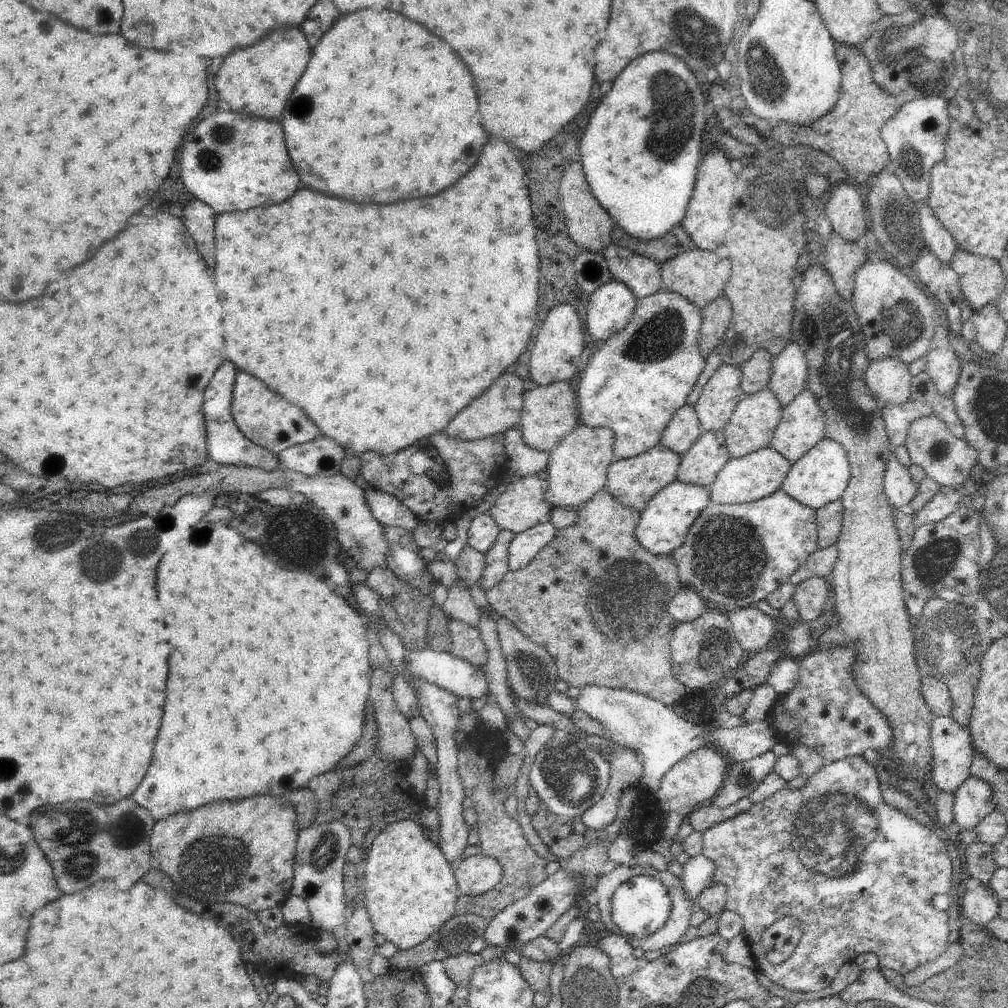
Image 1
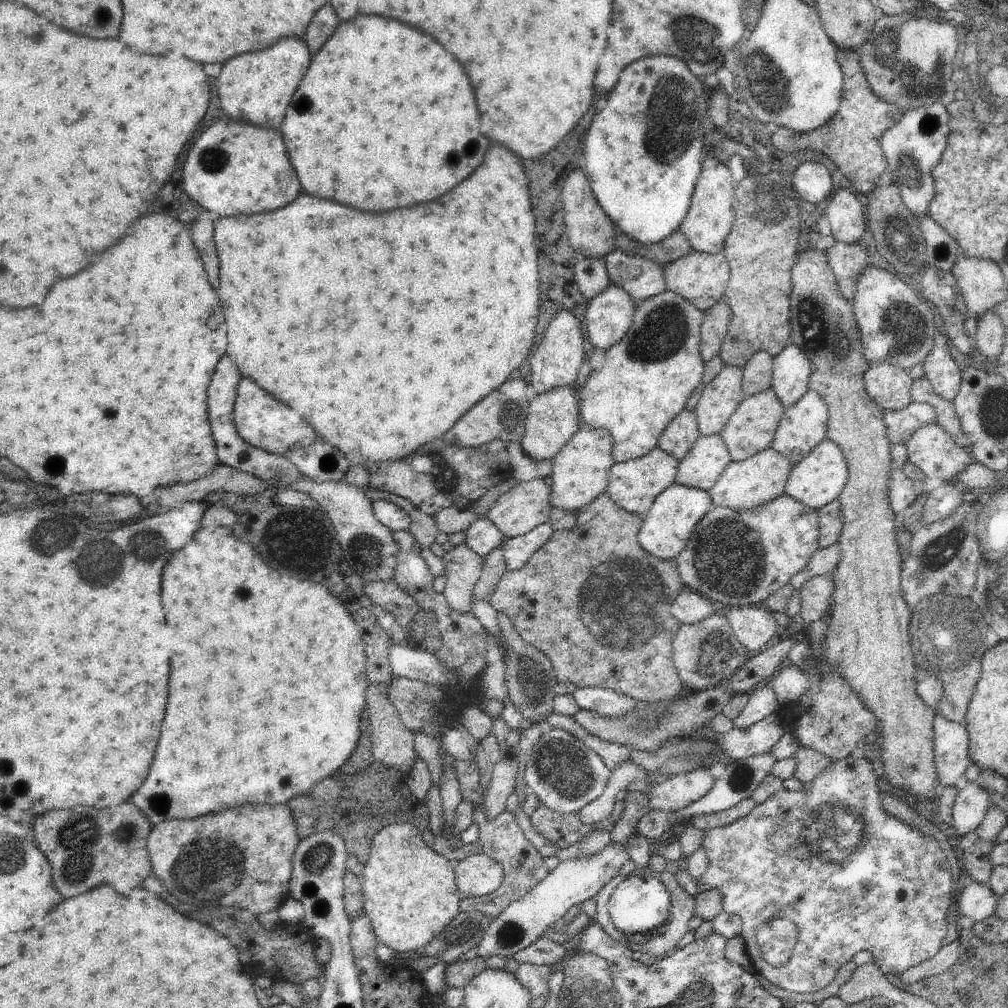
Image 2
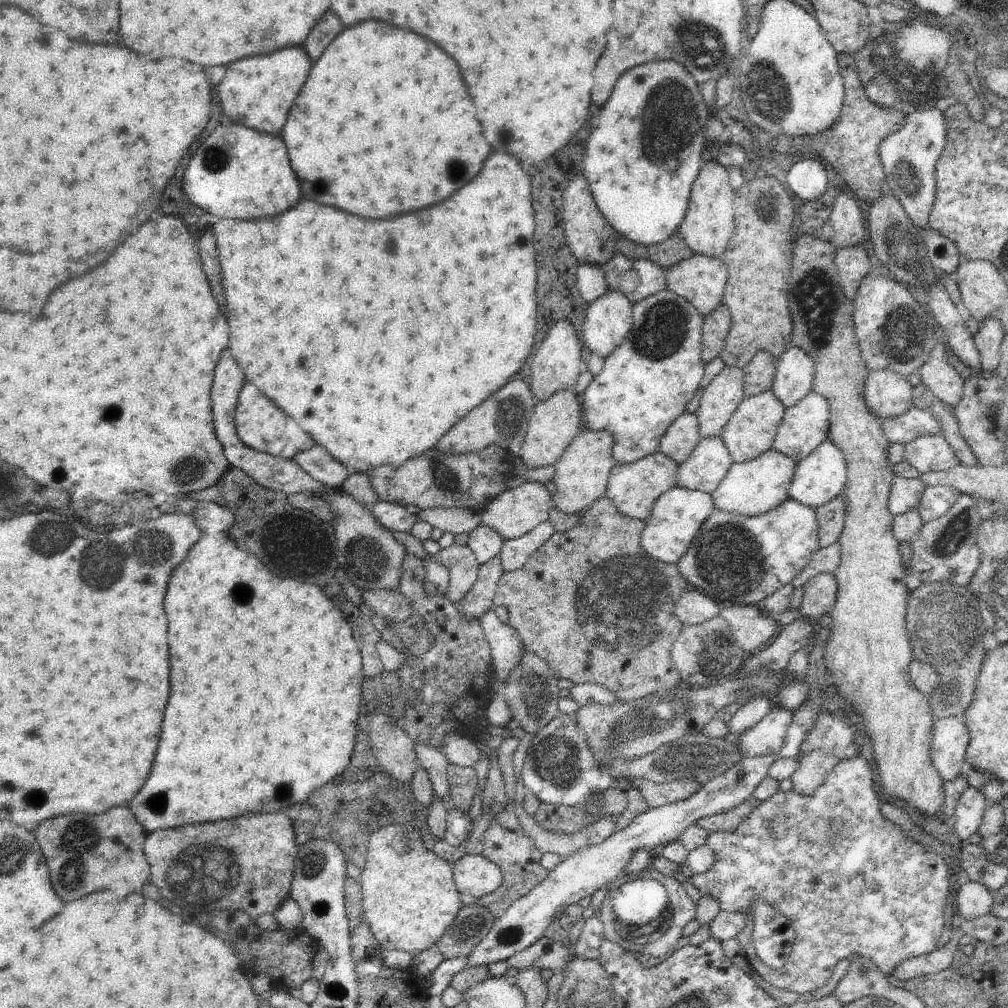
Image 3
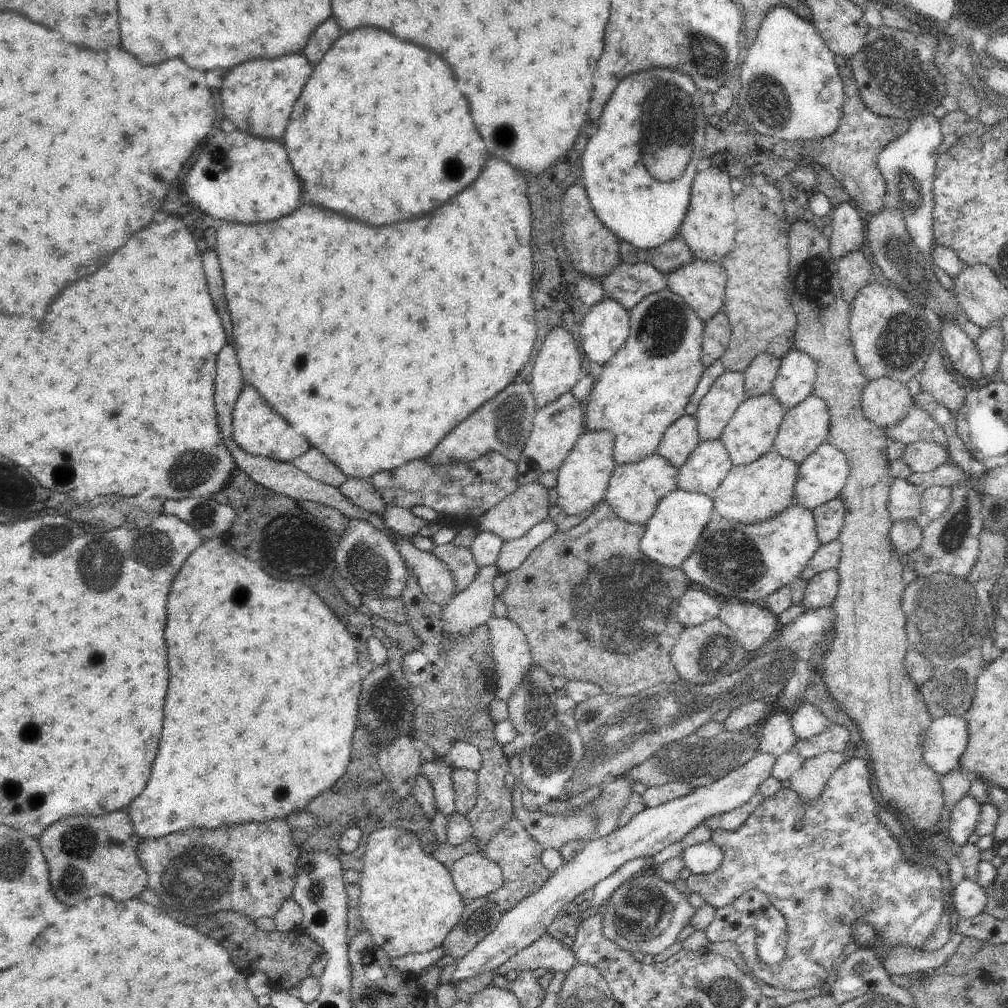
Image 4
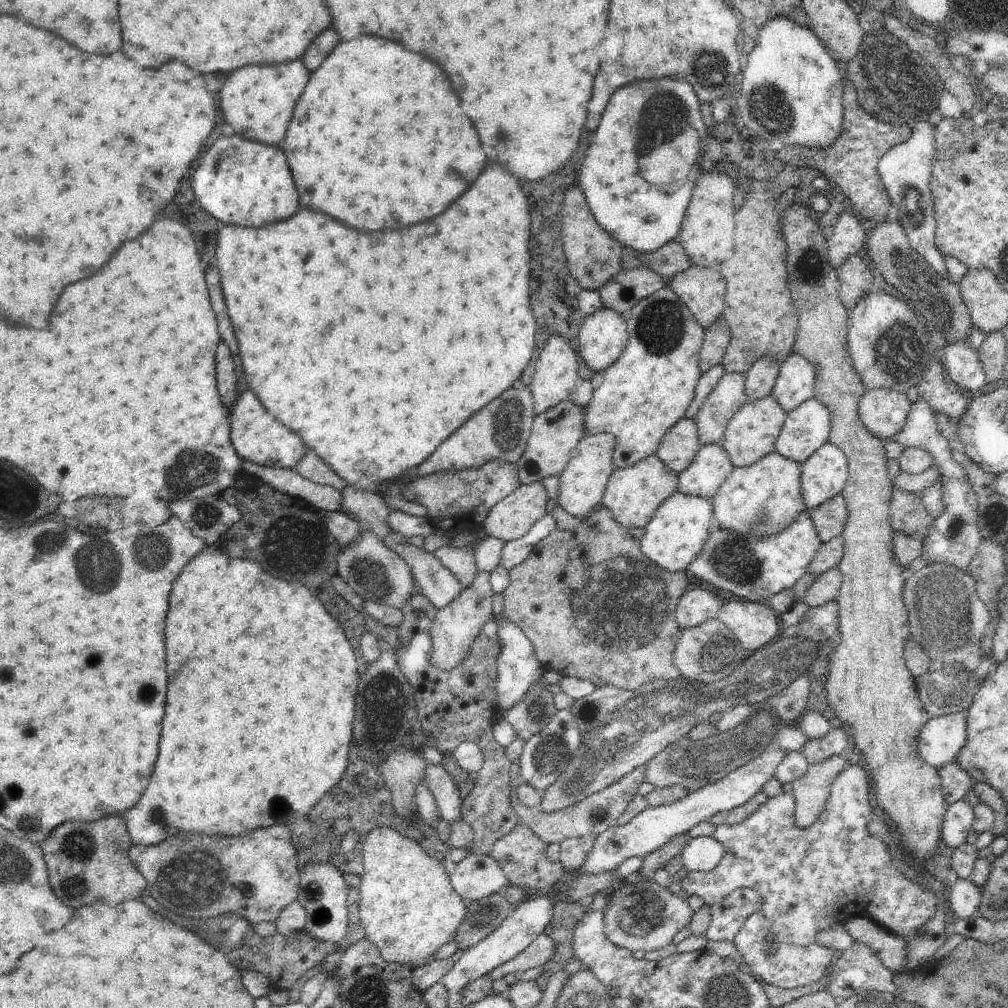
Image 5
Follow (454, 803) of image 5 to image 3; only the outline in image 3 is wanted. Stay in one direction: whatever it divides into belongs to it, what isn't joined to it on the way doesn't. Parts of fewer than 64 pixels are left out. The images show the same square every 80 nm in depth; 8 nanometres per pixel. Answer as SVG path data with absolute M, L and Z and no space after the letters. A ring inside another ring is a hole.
M415 743L415 751L421 762L421 767L429 776L435 796L443 800L446 807L451 807L451 784L447 773L450 762L446 755L441 749L424 743Z

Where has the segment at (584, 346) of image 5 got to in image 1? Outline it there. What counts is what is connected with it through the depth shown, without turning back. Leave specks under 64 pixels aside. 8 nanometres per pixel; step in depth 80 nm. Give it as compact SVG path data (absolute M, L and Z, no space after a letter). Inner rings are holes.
M612 278L589 297L583 319L590 338L598 344L617 335L628 326L637 298L623 282Z

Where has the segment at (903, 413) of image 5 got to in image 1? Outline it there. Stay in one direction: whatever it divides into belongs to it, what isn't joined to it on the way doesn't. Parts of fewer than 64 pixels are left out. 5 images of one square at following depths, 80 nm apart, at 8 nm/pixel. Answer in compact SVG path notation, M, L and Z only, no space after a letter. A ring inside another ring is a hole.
M897 358L871 361L865 374L870 392L883 406L901 405L911 398L911 380L908 365Z

